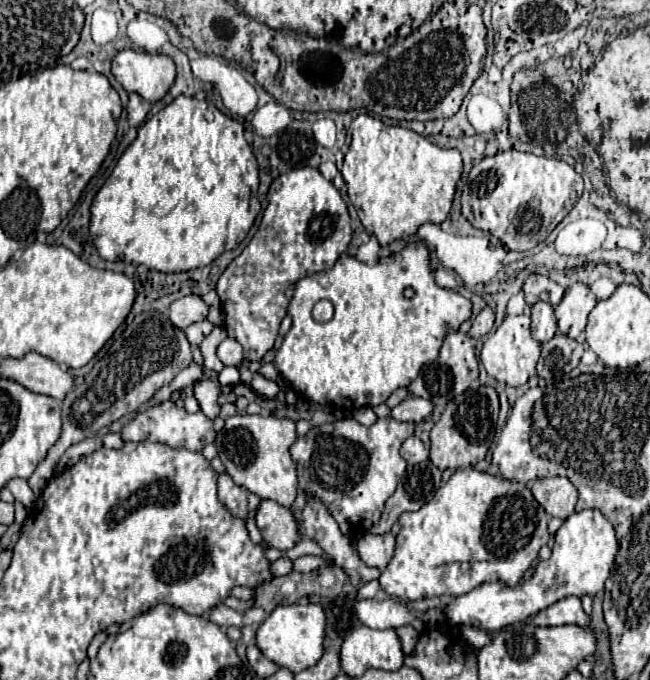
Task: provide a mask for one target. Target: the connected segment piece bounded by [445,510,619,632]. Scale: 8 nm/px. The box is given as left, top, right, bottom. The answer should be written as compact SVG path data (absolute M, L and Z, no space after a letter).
M599 510L575 512L557 530L551 558L541 560L527 580L521 580L517 586L507 586L505 582L481 584L469 594L453 598L445 606L445 614L455 624L469 624L479 630L495 632L505 626L525 622L567 596L595 596L603 590L605 580L613 570L617 548L615 530Z

